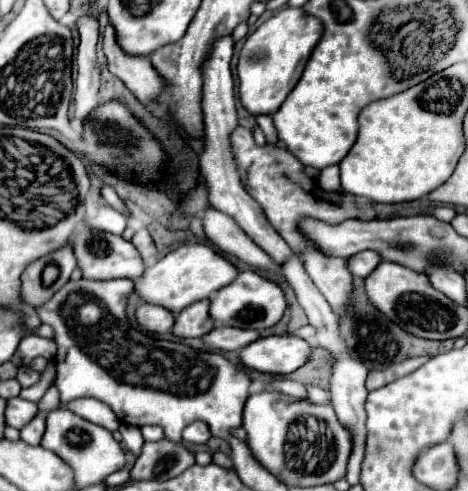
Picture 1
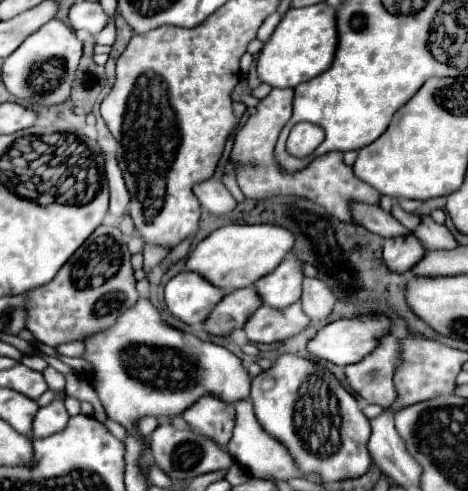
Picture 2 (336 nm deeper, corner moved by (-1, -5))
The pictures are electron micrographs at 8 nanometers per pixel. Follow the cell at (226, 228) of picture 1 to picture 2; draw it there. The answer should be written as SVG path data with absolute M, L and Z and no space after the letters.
M207 178L201 184L195 184L193 192L197 194L197 200L203 208L207 208L215 216L223 216L235 208L235 198L229 194L229 190L223 186L217 178Z

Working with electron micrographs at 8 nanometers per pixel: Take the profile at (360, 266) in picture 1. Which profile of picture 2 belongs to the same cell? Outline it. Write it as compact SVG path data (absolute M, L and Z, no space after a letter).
M407 234L407 238L387 238L385 240L383 260L393 272L399 272L399 274L409 272L423 256L425 256L423 244L413 234Z

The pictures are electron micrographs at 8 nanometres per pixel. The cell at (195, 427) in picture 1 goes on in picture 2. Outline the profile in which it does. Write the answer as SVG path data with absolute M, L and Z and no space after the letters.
M199 398L183 412L183 420L189 428L215 440L219 446L227 446L235 426L235 406L219 402L219 398Z

